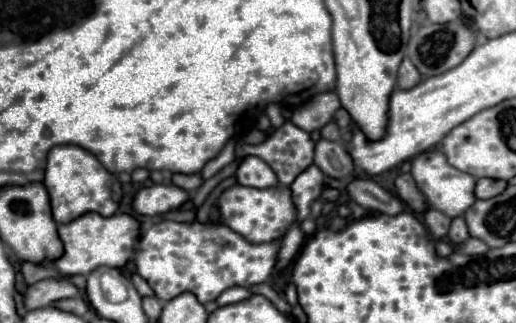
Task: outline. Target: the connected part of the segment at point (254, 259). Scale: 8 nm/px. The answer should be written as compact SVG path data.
M223 218L215 222L163 220L143 232L133 258L137 272L147 280L159 300L173 300L183 292L191 292L201 304L207 304L227 288L251 288L267 282L275 274L279 248L281 238L263 244L247 242L233 232Z

